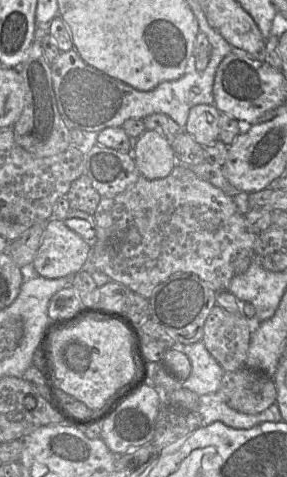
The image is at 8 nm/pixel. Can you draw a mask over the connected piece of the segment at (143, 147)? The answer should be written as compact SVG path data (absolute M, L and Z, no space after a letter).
M146 130L138 139L134 161L142 177L162 179L170 175L176 166L176 154L161 133Z

